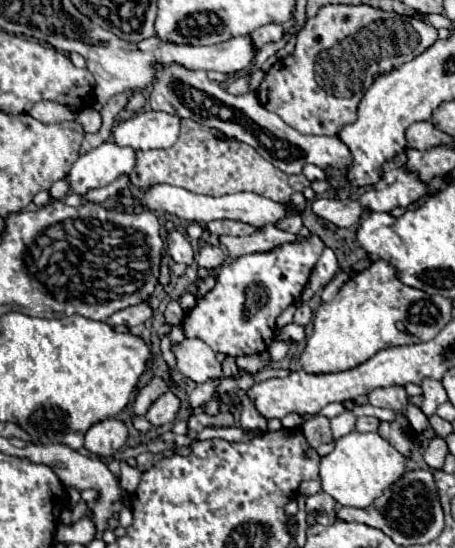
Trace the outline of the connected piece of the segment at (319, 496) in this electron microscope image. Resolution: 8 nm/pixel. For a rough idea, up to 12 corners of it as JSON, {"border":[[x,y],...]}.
{"border":[[324,491],[306,499],[306,513],[334,515],[336,501]]}

